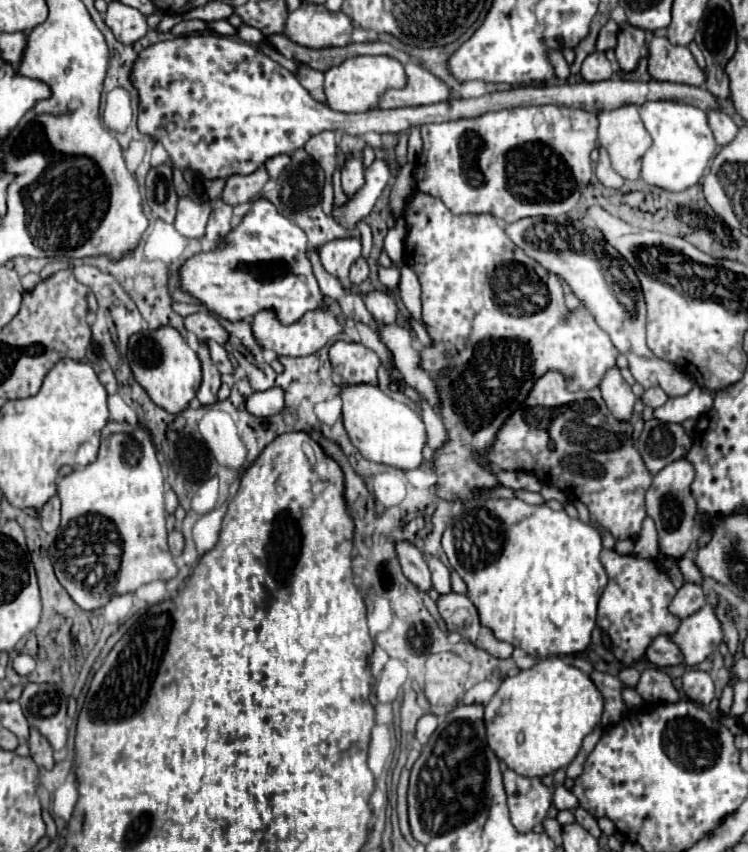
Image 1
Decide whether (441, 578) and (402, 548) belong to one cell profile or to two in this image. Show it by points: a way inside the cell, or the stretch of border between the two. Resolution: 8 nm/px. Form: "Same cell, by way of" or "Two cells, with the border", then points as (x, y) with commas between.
Two cells, with the border (426, 556), (427, 565), (429, 566), (429, 571), (431, 572), (433, 588)

